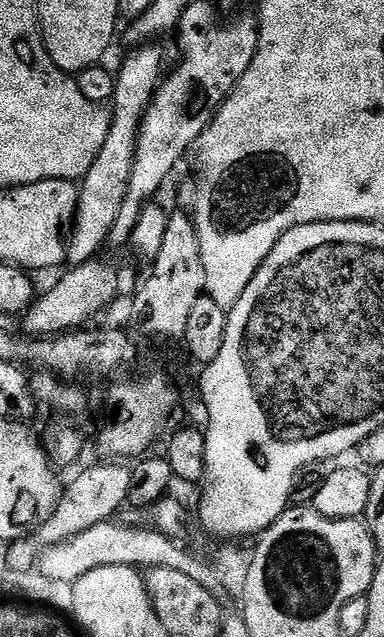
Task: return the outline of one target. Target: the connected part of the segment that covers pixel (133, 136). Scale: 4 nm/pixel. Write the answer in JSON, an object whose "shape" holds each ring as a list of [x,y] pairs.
{"shape":[[[141,45],[129,50],[127,52],[129,55],[125,57],[120,71],[115,72],[116,88],[110,104],[110,114],[112,116],[110,133],[106,133],[106,142],[102,144],[102,150],[98,152],[98,157],[94,157],[94,165],[90,165],[90,169],[78,183],[80,196],[76,206],[76,220],[73,221],[72,230],[68,236],[67,262],[69,264],[93,262],[99,256],[96,254],[102,249],[105,250],[110,229],[114,229],[114,221],[118,221],[118,209],[122,207],[122,201],[126,199],[130,173],[134,169],[134,153],[136,152],[136,142],[140,132],[140,122],[143,121],[146,109],[152,103],[153,97],[156,96],[156,89],[160,86],[166,74],[164,51],[156,46],[160,45]]]}

